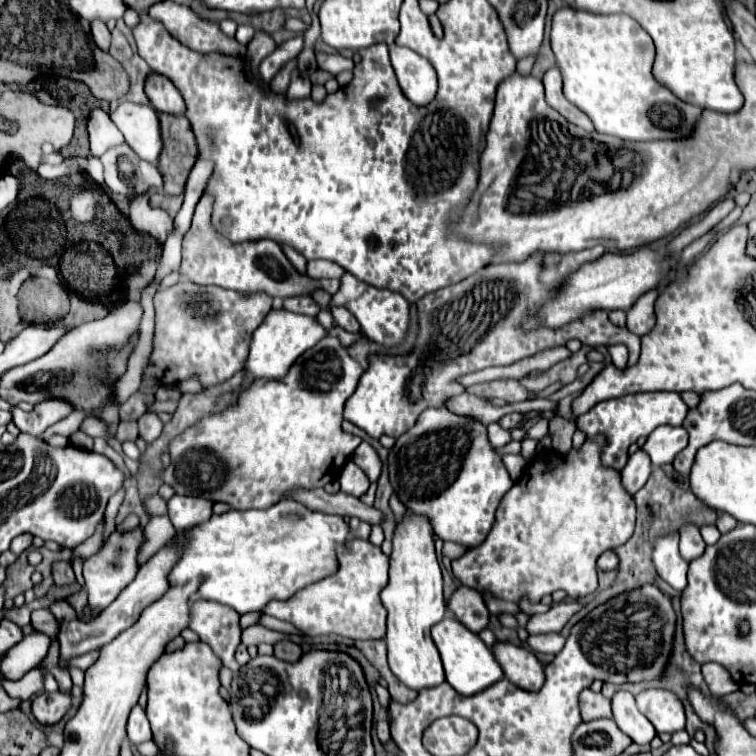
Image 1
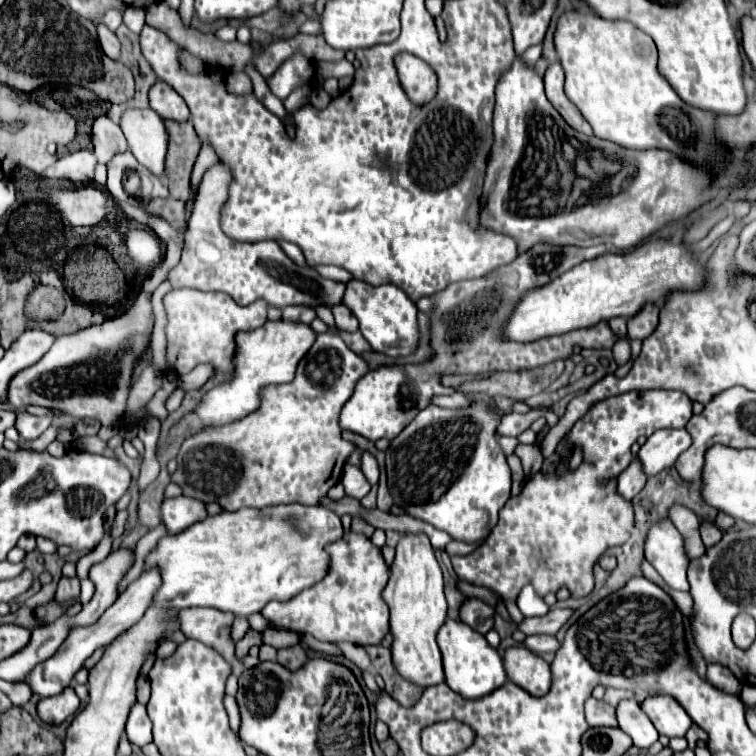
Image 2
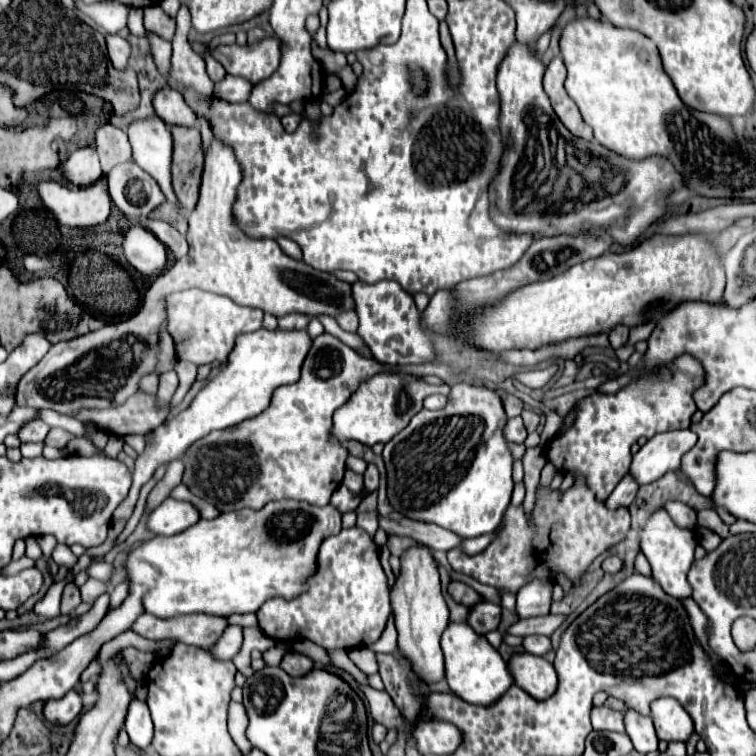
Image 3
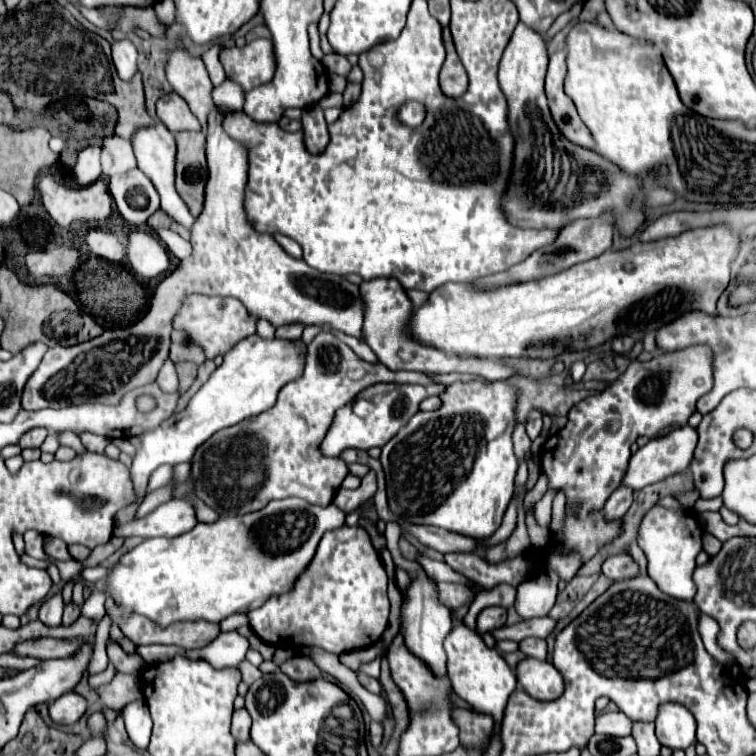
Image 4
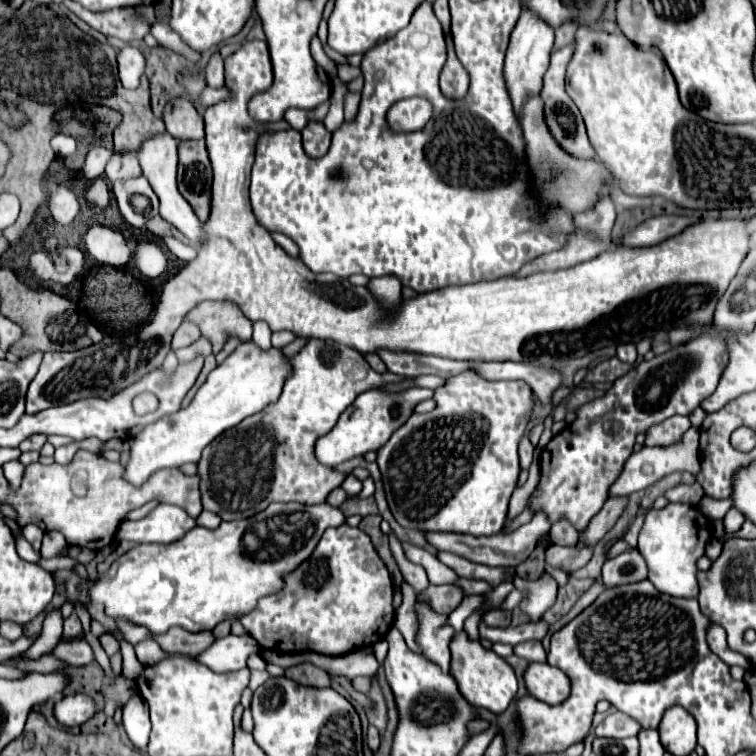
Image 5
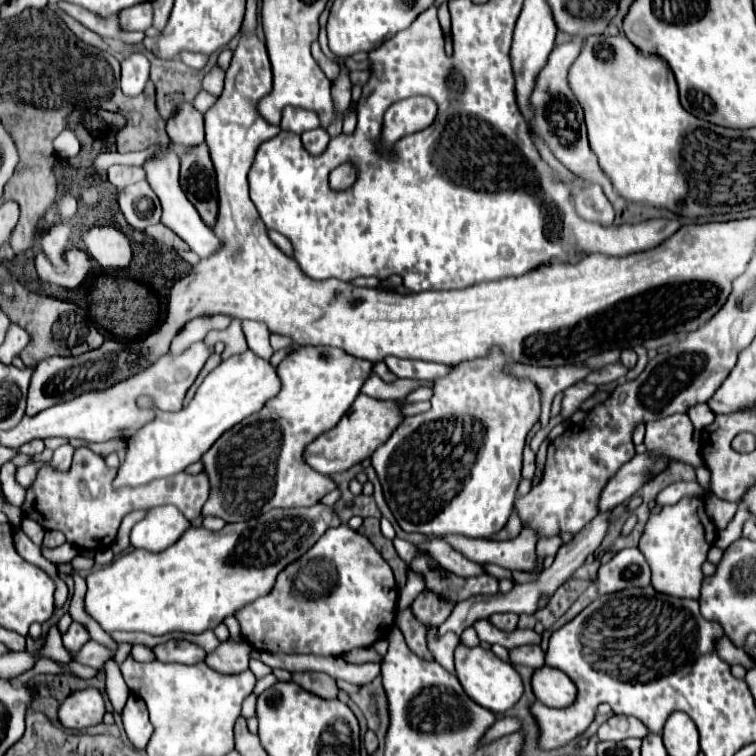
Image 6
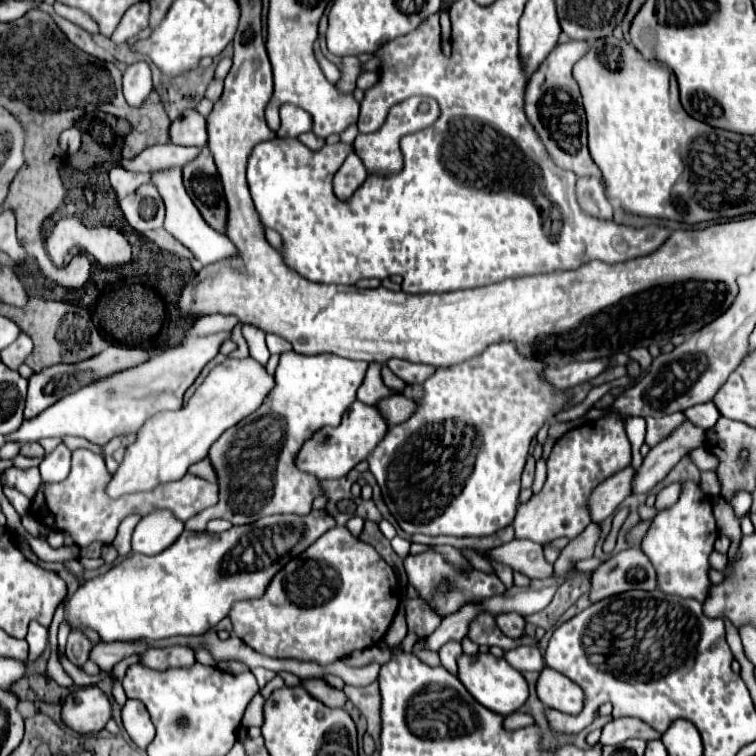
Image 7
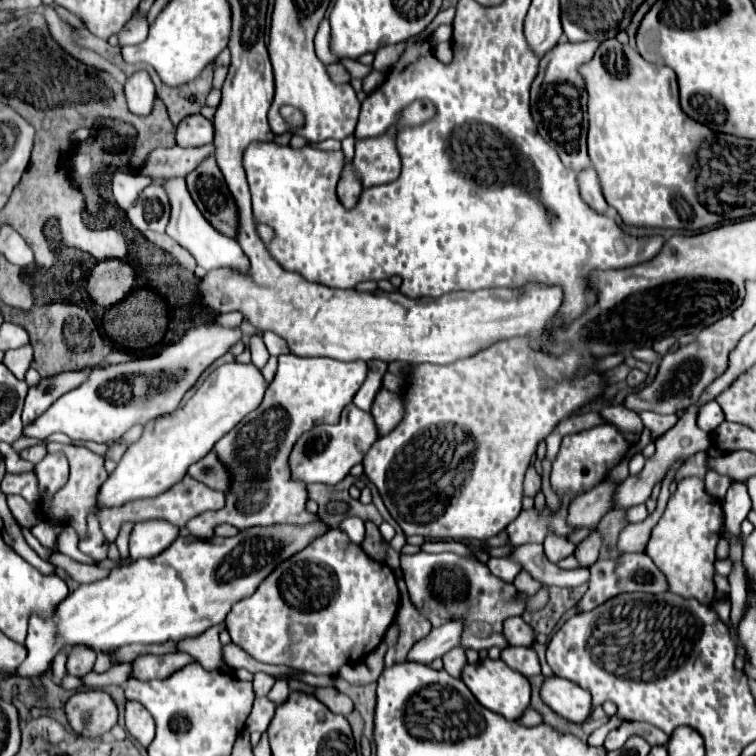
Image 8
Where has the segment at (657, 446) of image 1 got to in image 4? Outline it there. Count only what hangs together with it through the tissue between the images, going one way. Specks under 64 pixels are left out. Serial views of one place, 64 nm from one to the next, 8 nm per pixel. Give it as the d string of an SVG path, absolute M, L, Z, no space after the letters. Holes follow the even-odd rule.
M684 426L684 428L678 428L678 430L672 430L670 434L666 436L658 436L658 438L652 438L646 446L642 446L632 458L630 458L630 466L628 466L628 472L624 476L624 486L630 486L634 490L640 490L652 482L660 482L676 472L684 472L688 470L688 464L692 460L692 454L694 454L694 448L696 448L696 442L698 442L698 434L694 428L690 426Z

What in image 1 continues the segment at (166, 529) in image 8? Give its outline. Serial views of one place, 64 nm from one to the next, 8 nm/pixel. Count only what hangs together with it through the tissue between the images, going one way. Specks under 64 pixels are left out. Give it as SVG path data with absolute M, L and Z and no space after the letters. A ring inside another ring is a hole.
M172 496L168 500L168 516L176 530L204 524L212 516L212 504L210 500L196 498L196 496Z

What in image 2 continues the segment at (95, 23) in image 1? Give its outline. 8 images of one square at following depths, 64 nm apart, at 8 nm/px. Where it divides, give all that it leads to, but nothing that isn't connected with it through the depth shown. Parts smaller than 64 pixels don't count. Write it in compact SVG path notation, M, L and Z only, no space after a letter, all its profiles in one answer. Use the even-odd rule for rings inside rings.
M98 24L96 30L98 30L98 40L100 40L102 50L104 50L110 58L116 58L116 60L118 60L118 54L120 54L120 40L116 38L116 34L110 32L104 24Z

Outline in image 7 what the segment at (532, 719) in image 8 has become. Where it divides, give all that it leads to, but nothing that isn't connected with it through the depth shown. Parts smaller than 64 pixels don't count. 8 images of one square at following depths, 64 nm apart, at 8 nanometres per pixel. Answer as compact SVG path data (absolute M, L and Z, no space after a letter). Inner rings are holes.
M514 712L512 716L506 716L506 718L504 718L504 728L506 728L506 730L518 730L518 728L528 726L528 724L534 724L534 720L532 720L528 714Z

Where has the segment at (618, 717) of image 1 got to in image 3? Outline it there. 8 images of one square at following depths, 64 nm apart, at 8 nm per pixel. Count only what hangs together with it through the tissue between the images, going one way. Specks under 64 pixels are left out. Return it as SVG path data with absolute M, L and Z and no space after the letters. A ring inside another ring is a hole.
M626 708L624 710L624 728L626 728L626 734L630 736L634 748L640 754L658 750L658 738L656 738L654 724L652 724L650 716L642 716L642 714Z

